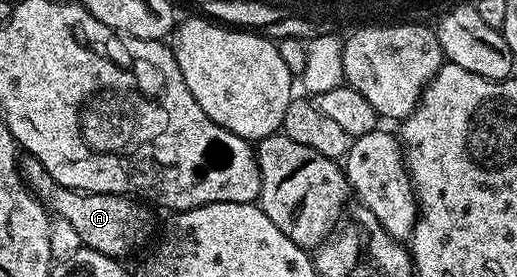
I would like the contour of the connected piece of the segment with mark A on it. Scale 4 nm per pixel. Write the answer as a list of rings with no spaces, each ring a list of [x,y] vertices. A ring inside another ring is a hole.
[[[31,156],[20,158],[20,172],[28,189],[84,241],[81,243],[87,249],[124,260],[127,259],[127,254],[134,253],[144,241],[147,243],[153,237],[153,211],[135,197],[127,194],[87,194],[81,190],[71,190],[55,182],[50,172],[46,172],[46,168],[42,168],[42,164],[38,164],[38,160]]]

